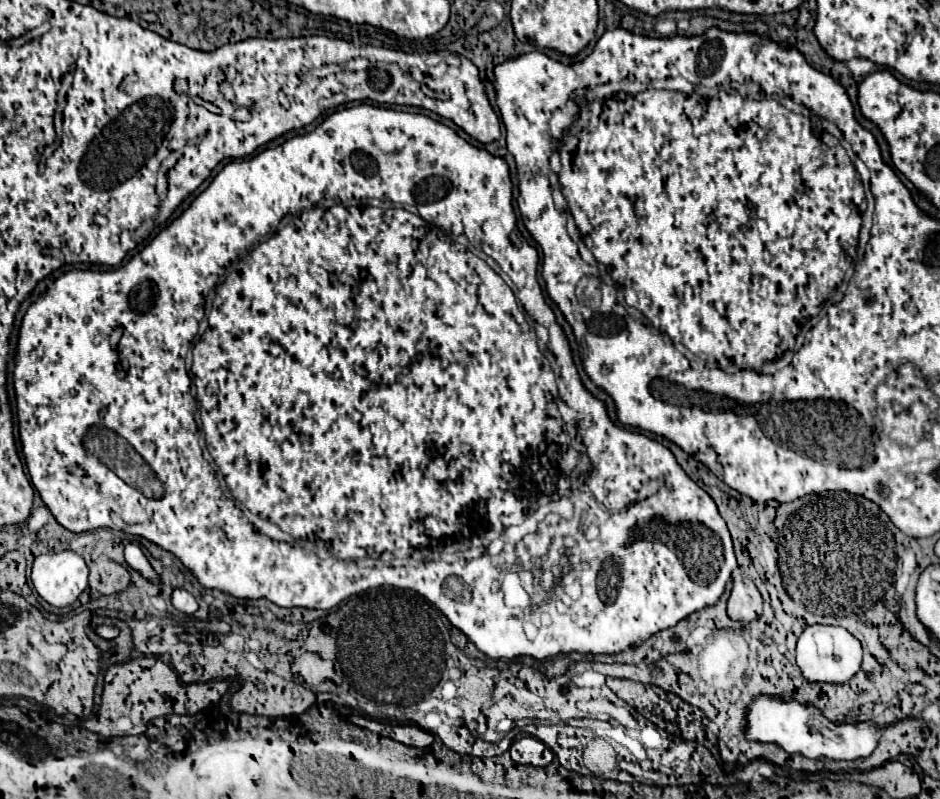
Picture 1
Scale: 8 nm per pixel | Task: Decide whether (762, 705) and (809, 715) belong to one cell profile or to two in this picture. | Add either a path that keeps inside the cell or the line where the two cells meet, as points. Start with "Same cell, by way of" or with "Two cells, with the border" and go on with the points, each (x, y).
Same cell, by way of (786, 721)

